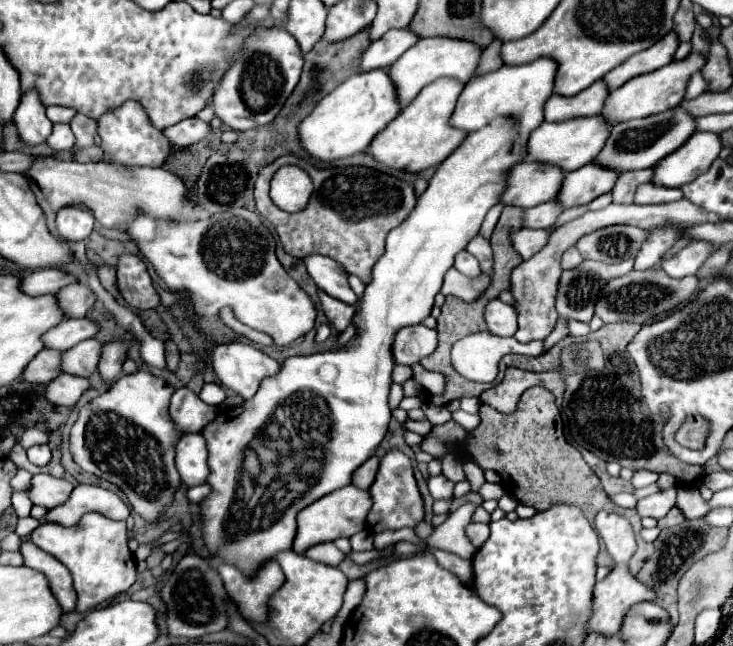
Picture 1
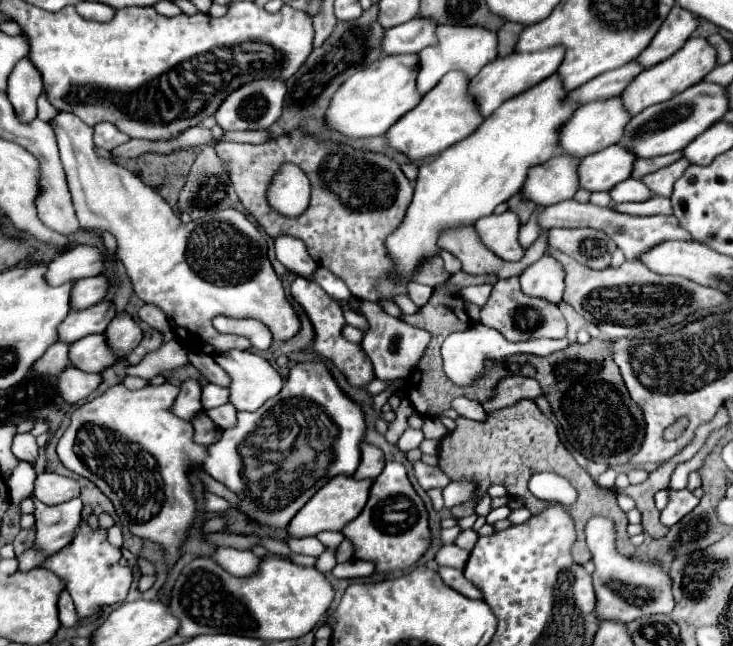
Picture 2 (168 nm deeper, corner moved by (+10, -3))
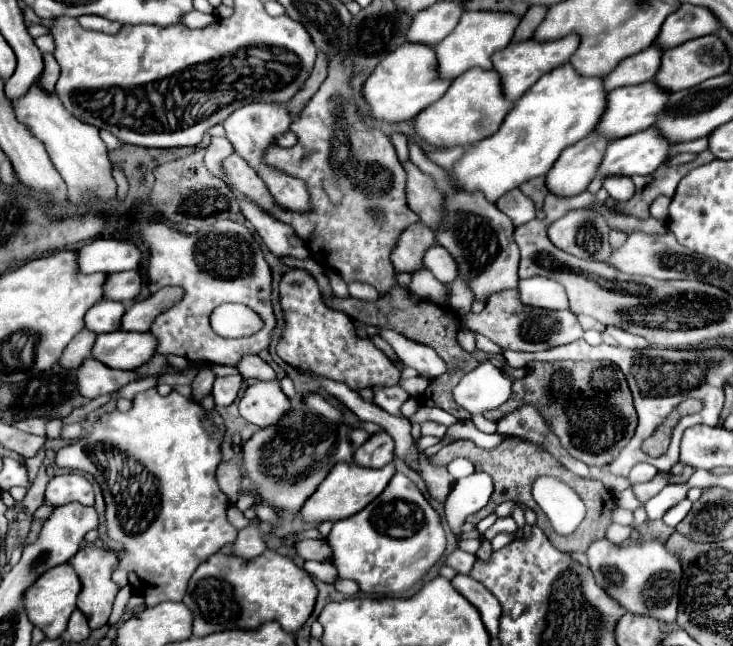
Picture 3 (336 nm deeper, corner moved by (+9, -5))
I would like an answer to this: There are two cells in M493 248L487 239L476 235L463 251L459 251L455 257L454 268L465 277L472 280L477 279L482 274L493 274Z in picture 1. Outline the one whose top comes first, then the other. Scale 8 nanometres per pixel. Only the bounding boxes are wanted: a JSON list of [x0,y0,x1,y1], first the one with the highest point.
[[466,235,493,276],[454,251,483,280]]

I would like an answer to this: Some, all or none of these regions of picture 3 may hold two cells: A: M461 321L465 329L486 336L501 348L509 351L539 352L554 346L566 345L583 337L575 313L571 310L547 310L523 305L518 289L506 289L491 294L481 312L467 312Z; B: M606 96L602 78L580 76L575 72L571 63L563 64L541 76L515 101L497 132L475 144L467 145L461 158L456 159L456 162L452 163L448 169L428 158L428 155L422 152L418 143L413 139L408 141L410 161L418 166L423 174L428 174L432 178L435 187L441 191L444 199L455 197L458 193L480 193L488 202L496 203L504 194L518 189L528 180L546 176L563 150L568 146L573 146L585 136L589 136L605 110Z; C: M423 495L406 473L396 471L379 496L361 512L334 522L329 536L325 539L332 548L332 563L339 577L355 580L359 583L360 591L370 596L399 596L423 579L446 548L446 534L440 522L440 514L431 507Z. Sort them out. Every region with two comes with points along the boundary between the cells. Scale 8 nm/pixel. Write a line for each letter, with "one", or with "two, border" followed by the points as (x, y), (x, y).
A: one
B: one
C: one

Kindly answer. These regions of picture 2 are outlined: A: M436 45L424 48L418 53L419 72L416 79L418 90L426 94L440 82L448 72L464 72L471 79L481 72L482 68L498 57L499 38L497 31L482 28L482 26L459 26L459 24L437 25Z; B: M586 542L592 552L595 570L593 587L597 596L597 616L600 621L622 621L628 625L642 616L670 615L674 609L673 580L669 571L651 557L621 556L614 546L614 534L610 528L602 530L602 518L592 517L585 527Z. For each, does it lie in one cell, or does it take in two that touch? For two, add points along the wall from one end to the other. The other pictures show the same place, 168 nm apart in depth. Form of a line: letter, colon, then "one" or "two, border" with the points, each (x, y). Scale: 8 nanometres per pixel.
A: one
B: one

